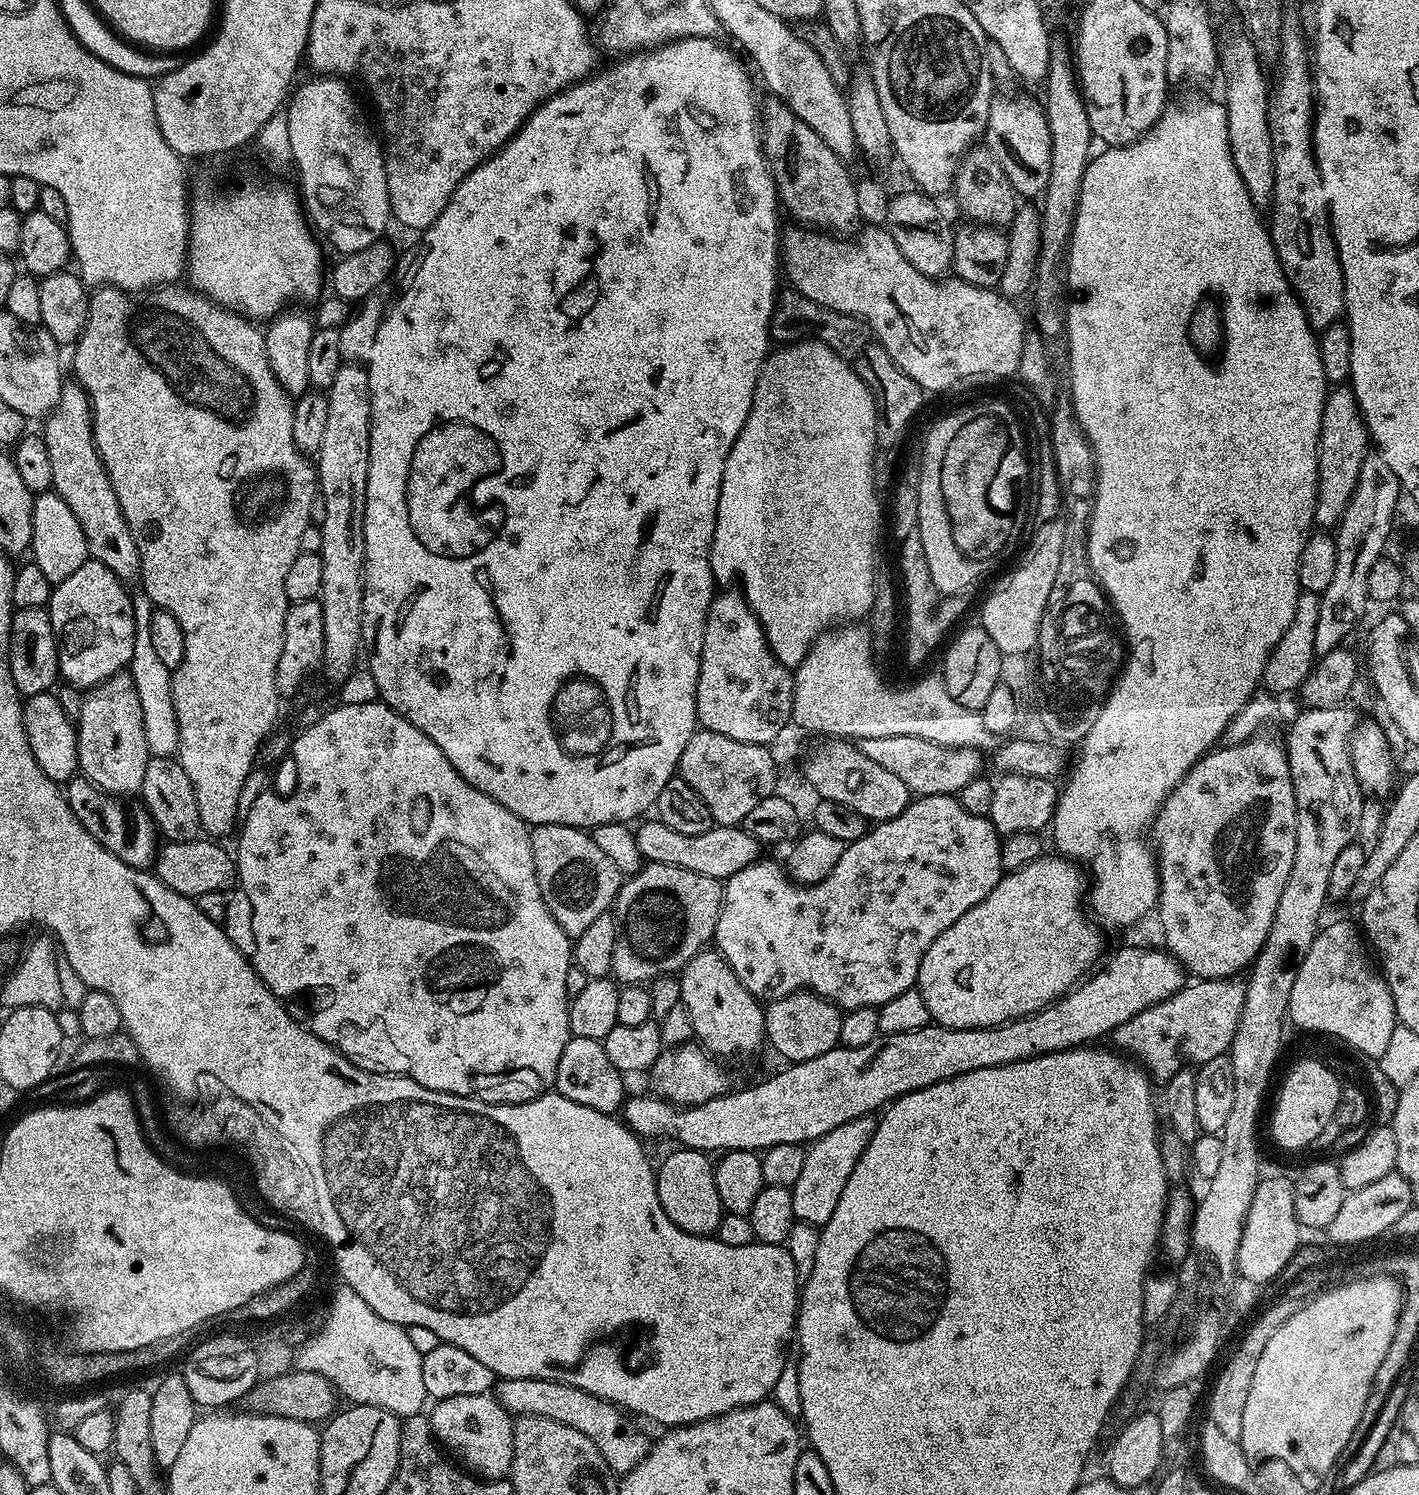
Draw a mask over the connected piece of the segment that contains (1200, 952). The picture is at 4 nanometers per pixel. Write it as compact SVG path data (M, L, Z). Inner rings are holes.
M1261 730L1255 736L1244 740L1241 744L1229 744L1227 746L1217 746L1211 752L1207 752L1201 760L1194 765L1189 772L1182 778L1182 782L1173 790L1169 796L1164 799L1164 805L1160 808L1160 813L1156 816L1156 821L1152 823L1152 831L1150 833L1151 843L1154 845L1156 854L1156 866L1160 869L1160 898L1158 901L1158 913L1160 912L1160 928L1164 931L1163 947L1175 956L1176 961L1184 965L1185 969L1193 977L1201 980L1226 980L1235 977L1237 974L1243 973L1245 969L1251 965L1256 956L1262 950L1262 946L1266 942L1266 934L1270 934L1270 922L1274 922L1274 910L1278 910L1278 898L1282 898L1282 890L1286 890L1286 878L1290 878L1290 866L1294 866L1294 846L1296 845L1296 799L1294 798L1294 786L1290 778L1290 766L1288 765L1288 754L1285 745L1276 736L1271 736L1271 731Z

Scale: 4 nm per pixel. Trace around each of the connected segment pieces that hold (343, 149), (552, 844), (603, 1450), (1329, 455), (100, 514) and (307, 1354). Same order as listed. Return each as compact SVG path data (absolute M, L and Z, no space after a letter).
M335 76L312 79L316 80L306 81L300 89L297 87L286 104L290 126L291 163L296 164L296 172L300 175L298 192L302 197L302 207L315 231L325 241L328 239L337 248L337 253L366 250L366 246L377 243L383 237L380 235L387 230L392 220L386 152L381 141L380 144L376 141L371 126L364 121L364 116L360 113L351 90L344 85L347 83L343 79Z
M537 824L531 829L534 870L542 898L552 917L569 938L582 934L598 914L613 907L620 893L622 873L583 828L561 824Z
M510 1378L500 1380L495 1385L494 1395L496 1401L511 1412L513 1417L518 1416L545 1416L554 1418L554 1422L562 1422L566 1426L574 1426L602 1454L602 1458L608 1463L608 1469L614 1474L623 1474L634 1470L642 1458L646 1458L650 1447L650 1439L644 1432L639 1432L633 1421L616 1405L608 1400L592 1396L586 1390L575 1388L569 1384L560 1384L556 1380L543 1380L542 1378Z
M1349 385L1333 387L1324 399L1319 432L1319 464L1316 471L1316 504L1313 523L1322 530L1338 526L1357 488L1362 462L1368 455L1370 437L1357 398Z
M75 382L61 383L58 402L43 424L42 438L46 442L46 450L50 450L50 463L54 470L52 488L66 502L66 506L74 510L74 518L80 520L82 534L86 534L89 557L102 562L108 570L114 570L118 579L135 581L140 574L140 551L118 506L118 494L114 494L104 460L96 449L92 402L88 399L87 390Z
M349 1284L344 1285L343 1291L336 1299L332 1321L329 1321L328 1328L320 1333L312 1344L304 1348L300 1364L303 1364L304 1368L334 1376L335 1380L339 1380L344 1389L347 1389L347 1399L352 1404L378 1406L382 1410L390 1410L401 1418L421 1415L423 1408L420 1407L429 1399L426 1385L422 1382L422 1356L418 1354L418 1350L414 1350L407 1327L386 1322L386 1318L374 1314L374 1310L370 1310L370 1306L366 1306L366 1302L358 1298L358 1294Z

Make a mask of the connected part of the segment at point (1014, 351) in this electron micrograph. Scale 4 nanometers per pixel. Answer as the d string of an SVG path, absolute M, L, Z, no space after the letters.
M795 226L783 233L782 236L782 272L788 280L805 296L805 301L819 304L821 308L829 308L835 312L842 312L846 316L854 316L857 320L863 322L870 329L875 339L886 350L886 354L890 354L890 358L898 367L903 370L910 378L914 378L914 382L925 393L938 394L947 393L945 384L950 384L953 380L959 379L959 376L965 376L971 372L989 371L996 378L1012 378L1018 373L1018 362L1020 355L1024 349L1024 338L1026 329L1024 329L1024 316L1015 308L1017 306L1011 299L1000 294L996 288L979 288L973 284L967 284L965 280L959 278L936 278L922 274L922 270L914 270L914 266L910 266L910 262L902 254L902 250L898 250L898 246L894 242L891 231L887 227L881 228L864 228L861 227L851 238L837 238L835 235L829 234L823 230L809 230L804 226Z

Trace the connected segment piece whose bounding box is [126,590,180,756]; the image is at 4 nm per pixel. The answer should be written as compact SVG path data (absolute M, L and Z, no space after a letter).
M143 590L131 593L134 610L134 654L130 658L127 672L134 678L134 686L138 689L138 702L142 705L142 726L146 726L146 746L152 756L172 756L180 746L180 727L174 714L174 698L172 697L173 669L160 661L150 638L150 622L154 605Z

